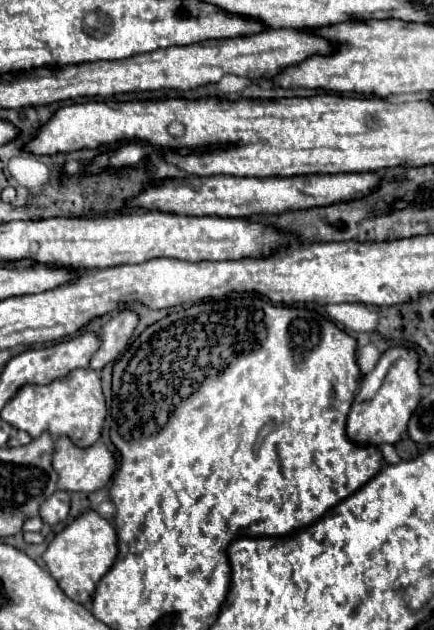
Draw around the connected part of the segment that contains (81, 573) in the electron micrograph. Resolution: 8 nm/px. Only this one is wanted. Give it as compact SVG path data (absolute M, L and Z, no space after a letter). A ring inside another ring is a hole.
M93 510L85 512L73 524L69 524L63 532L59 532L51 540L49 548L43 554L47 570L55 578L59 588L71 600L75 600L75 602L79 602L83 606L91 606L95 586L105 576L105 572L113 566L115 558L117 558L117 534L115 534L115 528L109 526L109 522L105 518L101 518Z

